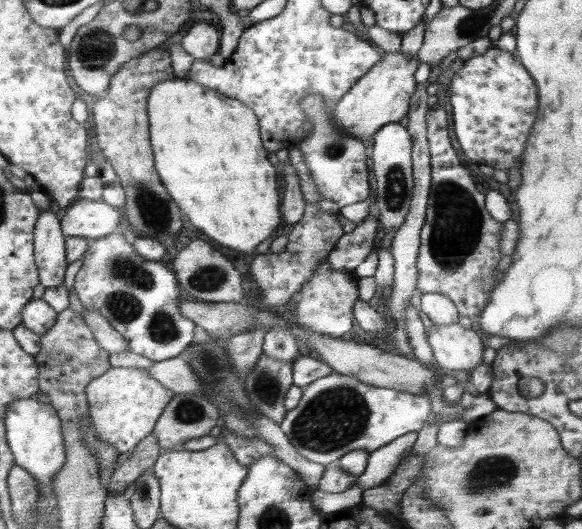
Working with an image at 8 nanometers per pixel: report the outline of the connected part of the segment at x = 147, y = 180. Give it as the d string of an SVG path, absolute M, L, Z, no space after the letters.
M154 49L144 53L143 56L129 60L112 76L109 92L102 96L95 106L93 106L93 124L95 124L95 138L99 142L97 150L98 157L109 161L112 164L117 176L116 181L121 183L125 191L126 201L124 204L125 218L127 227L133 226L132 230L138 233L138 236L146 236L153 240L158 240L167 252L180 249L177 242L177 236L183 228L183 220L181 220L181 210L179 205L171 198L161 182L160 176L154 165L154 152L150 143L150 122L148 121L148 96L152 86L160 83L162 80L174 79L174 70L168 52Z

